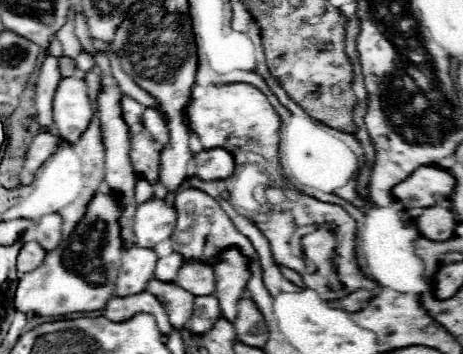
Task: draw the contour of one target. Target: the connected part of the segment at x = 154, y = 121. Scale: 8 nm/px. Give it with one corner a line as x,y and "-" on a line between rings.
146,107
144,109
144,115
142,115
142,121
144,121
144,127
146,131
152,135
152,139
160,145
166,145
170,135
168,135
168,129
166,129
166,123
162,119
162,113
154,107

